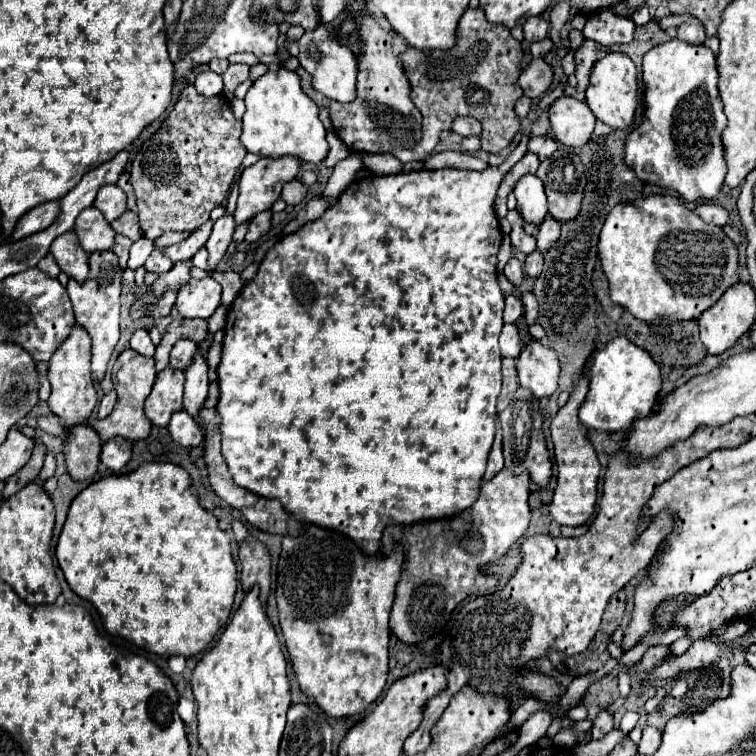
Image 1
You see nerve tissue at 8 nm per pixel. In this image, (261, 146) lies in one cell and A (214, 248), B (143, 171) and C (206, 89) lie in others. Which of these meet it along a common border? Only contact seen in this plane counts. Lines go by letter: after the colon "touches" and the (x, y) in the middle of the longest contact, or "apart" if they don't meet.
A: apart
B: touches (240, 138)
C: apart

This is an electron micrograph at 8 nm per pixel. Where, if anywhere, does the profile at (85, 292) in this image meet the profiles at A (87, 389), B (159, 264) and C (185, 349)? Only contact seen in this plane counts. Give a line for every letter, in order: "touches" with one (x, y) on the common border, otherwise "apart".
A: touches (91, 350)
B: apart
C: apart

